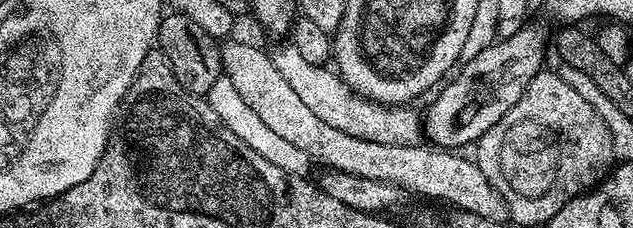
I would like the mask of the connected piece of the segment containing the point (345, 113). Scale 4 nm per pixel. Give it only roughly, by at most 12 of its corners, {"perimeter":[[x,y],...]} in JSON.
{"perimeter":[[294,45],[273,51],[280,76],[324,124],[376,144],[413,146],[413,105],[360,96]]}

